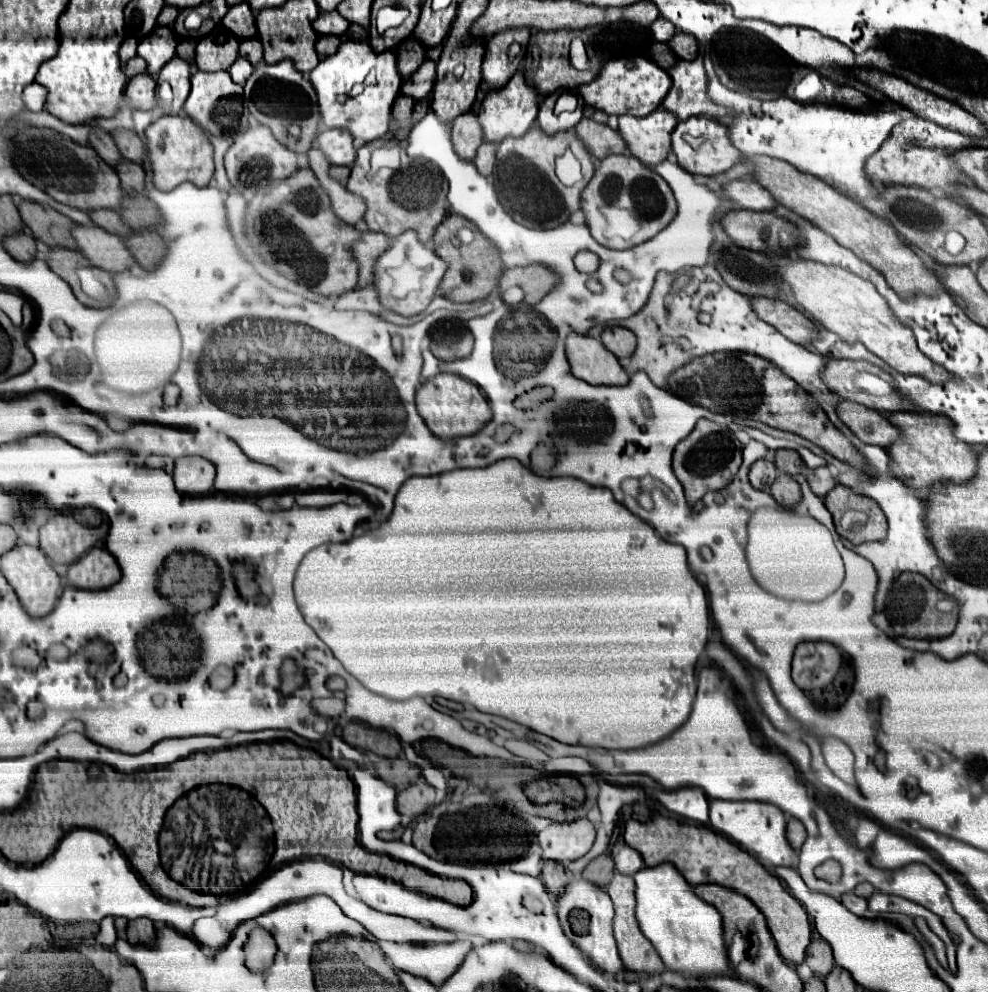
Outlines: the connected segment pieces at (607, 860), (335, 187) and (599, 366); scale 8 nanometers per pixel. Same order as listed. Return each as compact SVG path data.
M599 855L593 861L589 861L589 865L583 871L585 879L591 879L591 883L599 883L601 887L605 887L607 881L611 881L615 875L615 865L611 855Z
M325 171L319 175L319 179L331 199L331 207L335 215L347 225L357 225L365 215L365 203L357 195L351 195L339 181L331 179Z
M569 333L565 341L571 373L593 385L625 385L629 375L619 365L617 357L603 347L599 339Z

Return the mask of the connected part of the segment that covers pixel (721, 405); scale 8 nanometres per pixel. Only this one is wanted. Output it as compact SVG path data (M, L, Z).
M711 353L695 357L671 373L669 391L679 399L707 407L715 413L741 419L755 419L769 427L795 433L819 445L829 455L847 461L853 467L867 469L863 457L835 429L835 425L827 419L825 411L819 407L819 403L805 389L799 387L797 391L797 383L791 377L783 375L773 363L767 363L761 357L749 353Z

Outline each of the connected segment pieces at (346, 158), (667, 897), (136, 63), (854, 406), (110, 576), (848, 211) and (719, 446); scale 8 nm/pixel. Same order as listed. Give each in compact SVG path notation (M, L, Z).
M339 129L321 131L315 145L327 157L327 161L331 165L351 167L353 161L355 161L355 155L357 155L351 135L347 135L347 131L339 131Z
M671 863L643 867L633 879L637 883L637 921L667 969L683 975L719 975L729 971L719 911L703 903Z
M133 57L133 59L125 65L125 75L127 75L127 77L133 77L133 75L143 73L143 71L147 71L147 67L145 67L145 63L143 63L141 57Z
M841 401L837 415L863 443L869 445L887 447L887 443L895 443L895 435L899 435L887 417L855 401Z
M93 547L69 567L65 579L75 589L107 589L121 579L121 569L107 549Z
M757 155L753 157L753 163L755 163L751 173L753 179L761 187L765 187L779 205L785 205L787 209L795 211L799 217L811 221L813 225L829 233L839 245L851 249L859 259L871 263L877 271L885 275L887 283L891 283L891 287L895 287L895 291L903 295L903 299L907 299L907 295L917 291L935 293L937 289L941 289L941 283L937 283L935 273L923 265L923 261L915 255L915 251L907 243L903 243L903 239L899 239L893 225L889 225L885 219L875 217L871 211L857 205L855 201L851 201L849 197L845 197L841 191L827 185L825 181L797 171L787 161L773 159L767 155Z
M699 419L691 435L687 435L673 453L673 471L685 489L689 507L693 507L709 491L725 489L741 465L741 443L729 427L717 425L709 419Z

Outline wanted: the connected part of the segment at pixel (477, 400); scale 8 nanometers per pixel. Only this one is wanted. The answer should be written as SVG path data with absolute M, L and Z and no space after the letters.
M439 373L431 379L427 379L415 397L417 411L425 419L427 427L439 435L441 439L453 439L453 437L463 437L463 435L473 435L477 433L489 419L491 419L491 409L487 399L481 395L479 387L455 373Z

